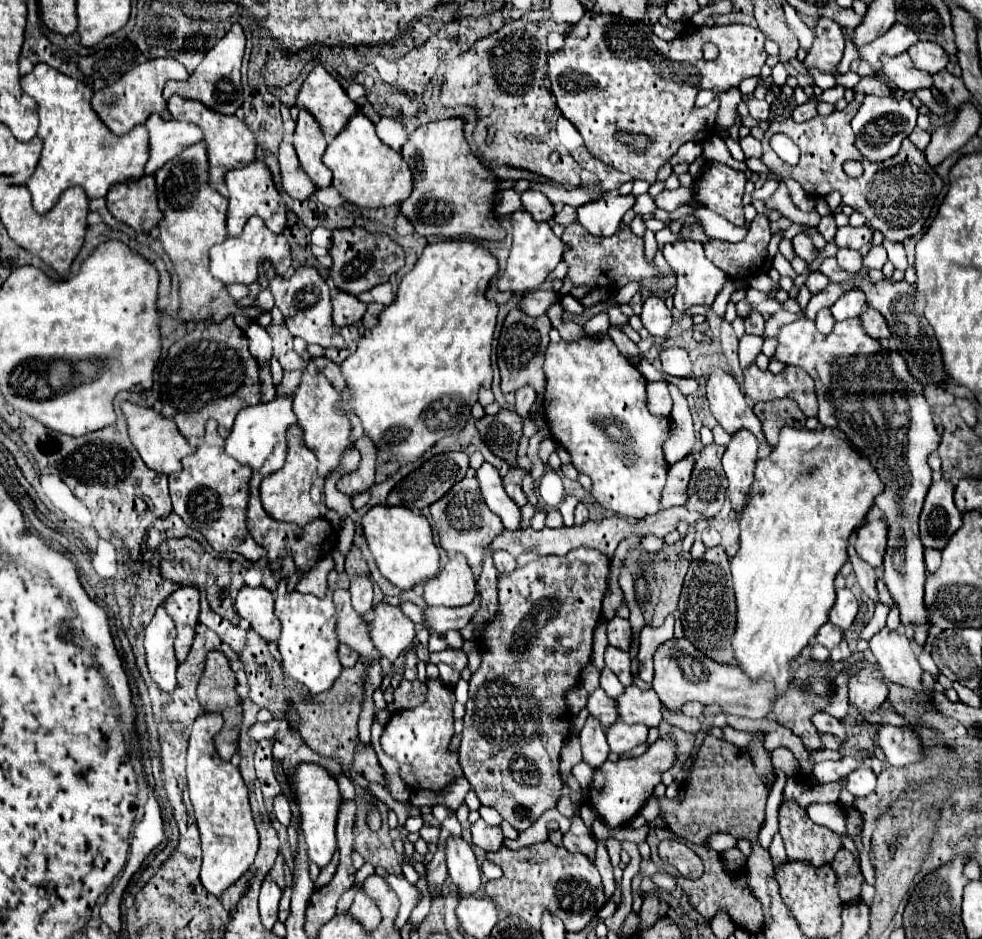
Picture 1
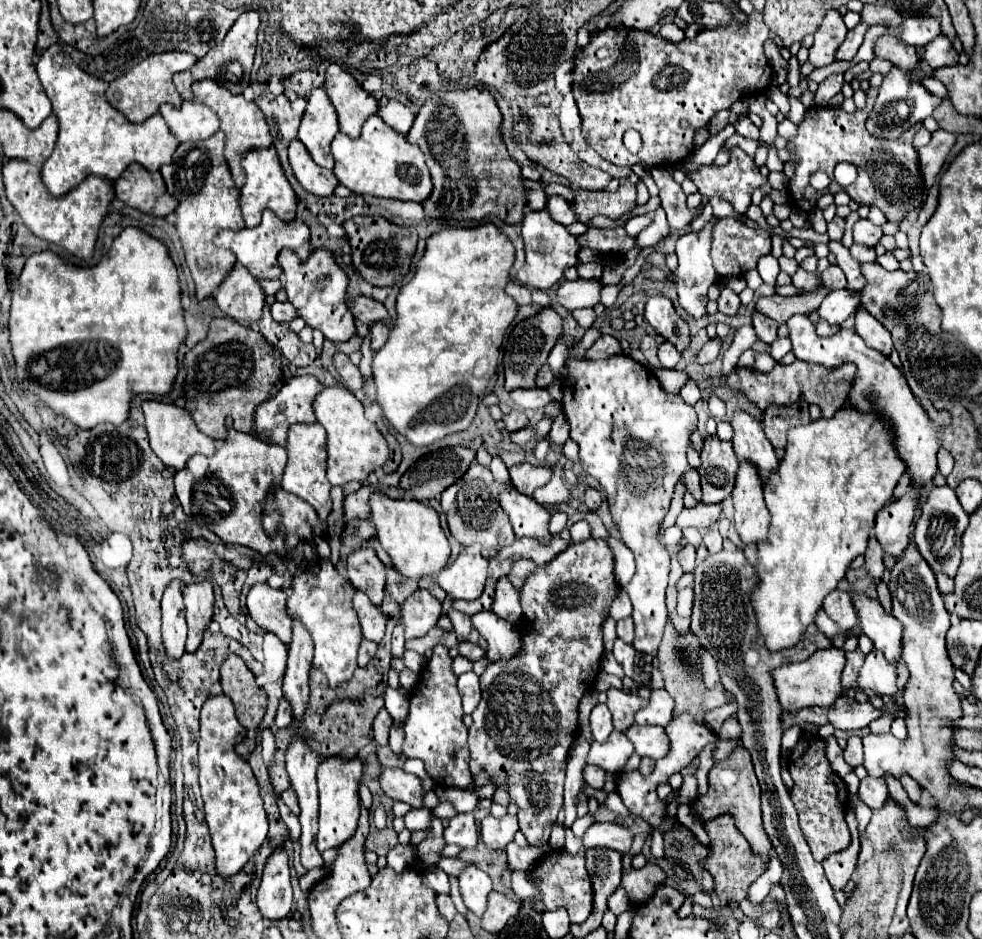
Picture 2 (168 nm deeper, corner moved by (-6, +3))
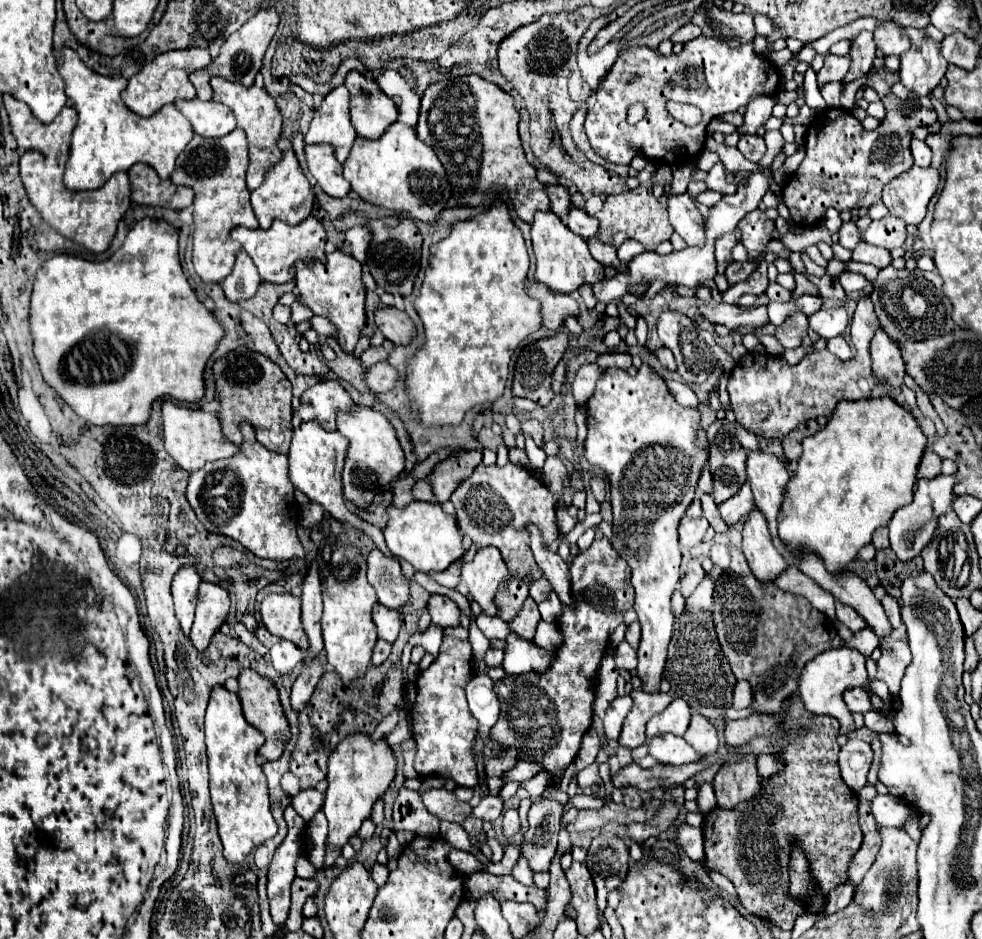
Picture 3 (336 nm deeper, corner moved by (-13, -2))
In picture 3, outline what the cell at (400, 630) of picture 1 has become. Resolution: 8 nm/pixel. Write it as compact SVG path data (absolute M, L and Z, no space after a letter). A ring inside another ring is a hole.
M432 594L430 600L428 600L428 604L426 604L426 610L432 616L432 624L434 626L448 628L448 626L456 626L458 624L460 608L448 596Z

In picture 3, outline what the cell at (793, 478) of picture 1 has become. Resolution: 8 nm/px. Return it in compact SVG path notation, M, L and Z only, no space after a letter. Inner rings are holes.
M882 396L882 398L874 398L874 400L858 400L858 402L848 402L848 400L842 400L832 418L828 420L828 424L818 430L814 436L808 436L802 440L802 456L798 460L798 468L796 472L792 474L792 478L788 480L786 484L786 492L784 492L784 500L782 500L782 506L780 506L780 516L778 516L778 536L780 540L784 542L784 546L794 554L794 556L802 556L804 552L812 552L816 556L822 558L826 570L830 574L840 574L846 570L846 566L858 556L858 552L870 544L872 540L872 532L886 526L888 520L892 518L892 514L902 508L904 504L908 504L912 500L912 488L914 488L914 482L916 482L916 468L918 468L918 462L922 458L922 452L926 448L926 436L922 434L920 426L916 424L916 420L912 418L910 412L906 412L896 400L888 398L888 396Z

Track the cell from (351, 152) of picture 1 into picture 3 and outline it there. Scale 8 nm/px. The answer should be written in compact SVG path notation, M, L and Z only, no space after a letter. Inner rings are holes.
M394 122L378 140L356 138L344 162L344 178L362 200L394 212L408 212L424 222L434 222L450 200L450 184L440 160L430 146L418 140L414 128L400 122Z

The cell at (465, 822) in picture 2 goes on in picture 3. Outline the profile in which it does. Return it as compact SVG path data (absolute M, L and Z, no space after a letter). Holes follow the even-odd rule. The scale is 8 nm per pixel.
M486 796L474 810L474 818L482 818L484 822L494 822L502 814L502 800L498 796Z

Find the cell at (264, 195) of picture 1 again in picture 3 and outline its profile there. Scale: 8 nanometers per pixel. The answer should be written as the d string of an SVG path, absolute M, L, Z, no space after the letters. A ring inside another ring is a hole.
M280 138L278 148L282 150L280 162L276 162L272 168L266 170L262 186L252 192L252 208L254 208L254 214L256 214L262 230L270 228L272 220L276 220L276 218L284 220L288 224L298 224L310 216L312 204L314 204L314 194L310 190L306 176L302 174L302 170L298 166L298 160L292 152L292 144L286 138Z

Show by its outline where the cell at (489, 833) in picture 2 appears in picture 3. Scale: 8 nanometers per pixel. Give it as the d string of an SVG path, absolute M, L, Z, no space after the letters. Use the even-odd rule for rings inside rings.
M506 810L502 814L502 842L508 844L512 842L514 834L520 830L520 820L518 820L518 810Z

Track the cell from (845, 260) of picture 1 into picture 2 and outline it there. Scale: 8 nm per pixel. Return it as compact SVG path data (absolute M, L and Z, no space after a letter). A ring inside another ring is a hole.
M853 243L853 245L849 247L849 251L851 251L853 259L857 259L857 261L861 261L861 263L865 263L865 261L875 261L875 257L877 257L873 247L865 247L865 245L859 245L859 243Z

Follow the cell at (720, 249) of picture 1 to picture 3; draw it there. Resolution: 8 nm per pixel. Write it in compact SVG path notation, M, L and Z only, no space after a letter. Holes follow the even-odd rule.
M736 228L734 234L728 234L728 236L720 236L720 240L716 240L716 260L724 266L732 264L734 258L732 258L732 248L740 242L740 230Z

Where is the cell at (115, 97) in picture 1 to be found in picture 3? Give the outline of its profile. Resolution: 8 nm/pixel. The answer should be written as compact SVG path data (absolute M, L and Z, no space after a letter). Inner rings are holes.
M190 48L190 50L180 50L180 52L164 52L156 56L156 60L148 62L136 76L128 80L128 86L122 92L122 102L136 112L142 118L154 116L162 106L172 104L176 98L192 100L196 96L194 86L188 80L188 74L206 68L212 62L210 54L204 52L204 48Z

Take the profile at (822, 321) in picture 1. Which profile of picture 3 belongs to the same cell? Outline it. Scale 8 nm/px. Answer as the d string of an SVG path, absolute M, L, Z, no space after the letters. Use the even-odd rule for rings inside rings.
M836 336L832 340L828 340L828 346L826 346L834 356L838 356L840 360L850 360L852 358L852 350L848 346L848 342L842 338L842 336Z

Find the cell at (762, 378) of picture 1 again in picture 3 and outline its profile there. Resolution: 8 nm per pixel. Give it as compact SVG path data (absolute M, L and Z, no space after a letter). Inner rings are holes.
M862 296L858 300L850 325L851 340L856 343L856 353L848 362L828 354L828 350L812 352L804 356L804 360L796 366L790 366L782 356L772 354L750 352L742 360L738 360L728 382L730 404L736 414L736 420L754 434L782 438L804 420L818 416L830 418L834 406L840 400L868 398L872 388L876 386L870 360L870 340L876 328L880 326L870 296Z

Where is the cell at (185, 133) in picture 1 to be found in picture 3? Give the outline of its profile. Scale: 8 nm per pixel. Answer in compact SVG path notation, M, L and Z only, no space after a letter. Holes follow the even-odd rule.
M194 98L194 100L176 100L174 104L192 124L192 130L204 138L222 138L236 128L232 110L214 100L202 102Z

